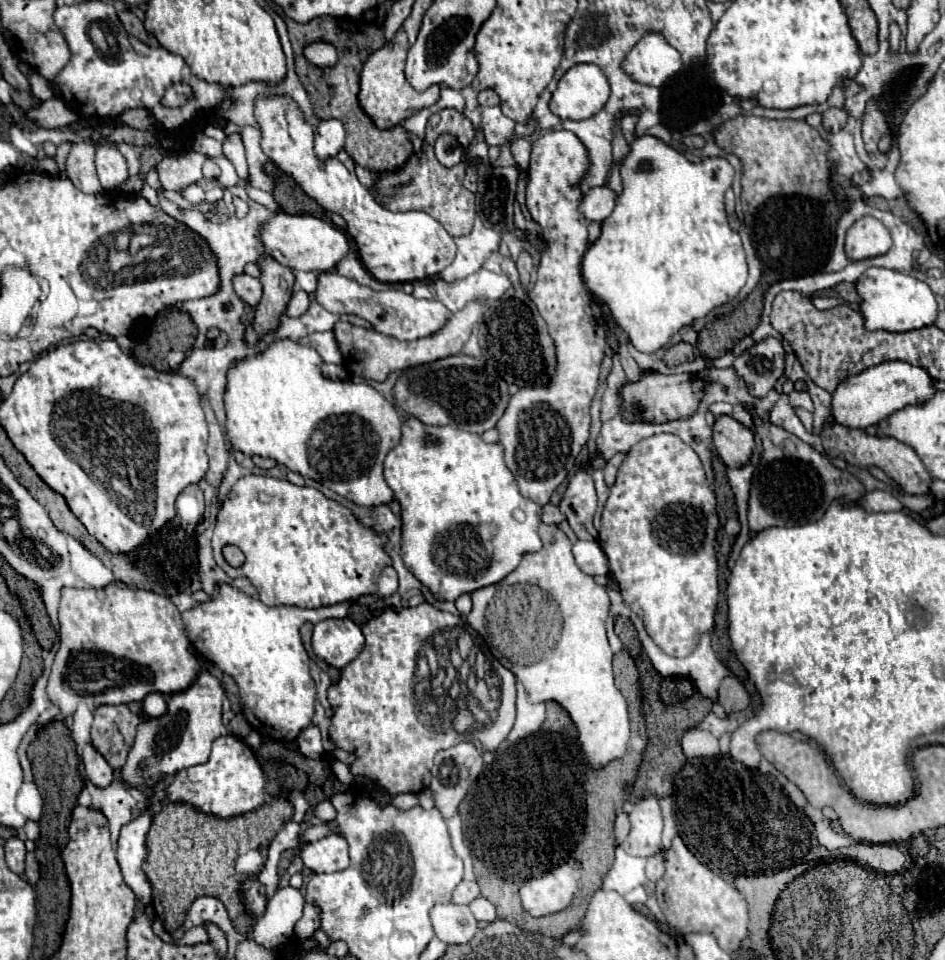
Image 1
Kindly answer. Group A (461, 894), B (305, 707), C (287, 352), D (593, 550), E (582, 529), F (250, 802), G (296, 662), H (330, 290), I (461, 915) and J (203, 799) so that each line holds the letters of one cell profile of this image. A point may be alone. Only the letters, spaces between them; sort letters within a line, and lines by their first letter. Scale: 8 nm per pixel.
A
B G
C
D
E
F J
H
I

